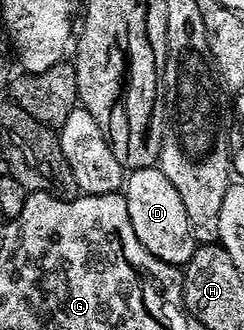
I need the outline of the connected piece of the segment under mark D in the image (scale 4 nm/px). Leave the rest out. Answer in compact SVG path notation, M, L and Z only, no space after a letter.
M158 166L142 167L130 172L125 179L125 194L129 221L133 221L133 233L137 233L137 241L166 263L186 265L189 257L193 257L196 249L195 238L189 229L189 217L185 217L185 205L181 202L181 193L173 189L173 181L165 177Z

